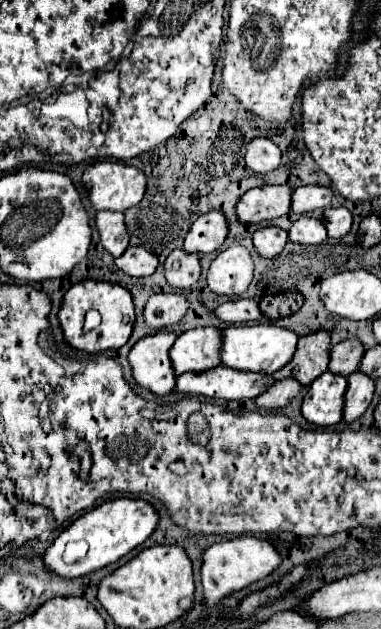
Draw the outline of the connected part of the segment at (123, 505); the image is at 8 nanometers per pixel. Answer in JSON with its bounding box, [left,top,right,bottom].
[43,498,159,578]

